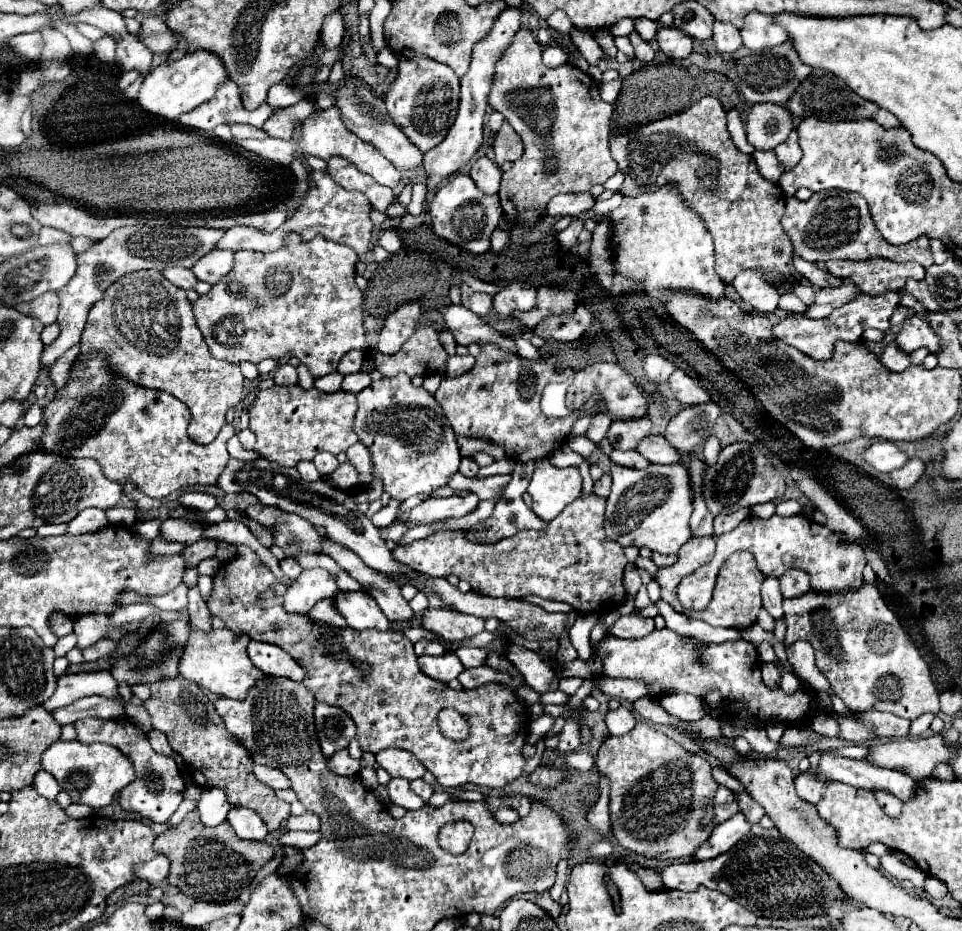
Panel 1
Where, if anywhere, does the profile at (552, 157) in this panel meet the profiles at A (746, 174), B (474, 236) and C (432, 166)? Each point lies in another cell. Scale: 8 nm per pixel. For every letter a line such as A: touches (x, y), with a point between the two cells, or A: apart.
A: touches (610, 151)
B: touches (501, 204)
C: touches (495, 66)

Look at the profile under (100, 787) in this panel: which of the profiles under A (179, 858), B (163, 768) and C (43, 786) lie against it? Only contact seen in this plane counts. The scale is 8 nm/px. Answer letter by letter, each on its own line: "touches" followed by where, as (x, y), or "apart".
A: apart
B: touches (121, 752)
C: touches (53, 778)

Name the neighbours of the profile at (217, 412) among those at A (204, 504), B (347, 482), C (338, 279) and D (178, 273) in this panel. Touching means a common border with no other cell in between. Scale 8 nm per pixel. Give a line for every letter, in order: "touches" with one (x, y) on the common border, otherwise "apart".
A: apart
B: apart
C: touches (205, 342)
D: touches (172, 282)

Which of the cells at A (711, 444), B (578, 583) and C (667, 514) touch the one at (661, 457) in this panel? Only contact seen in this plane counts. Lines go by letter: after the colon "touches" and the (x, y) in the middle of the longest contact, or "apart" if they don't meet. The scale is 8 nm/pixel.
A: apart
B: apart
C: touches (665, 464)

